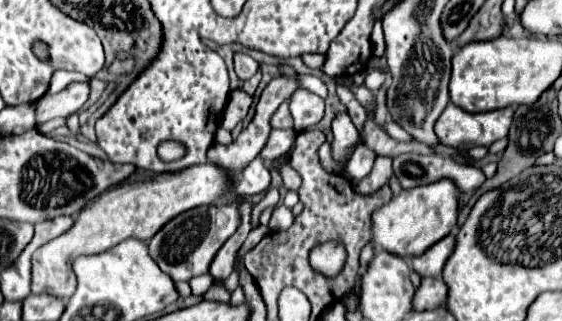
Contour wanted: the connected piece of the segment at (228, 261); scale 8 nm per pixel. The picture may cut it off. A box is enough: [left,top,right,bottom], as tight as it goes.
[211,200,251,280]

